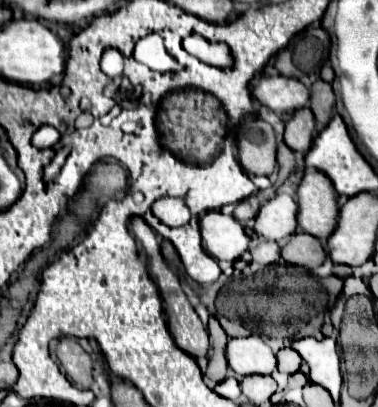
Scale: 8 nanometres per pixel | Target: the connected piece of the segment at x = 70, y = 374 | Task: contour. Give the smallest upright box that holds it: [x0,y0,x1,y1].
[54,337,92,389]

